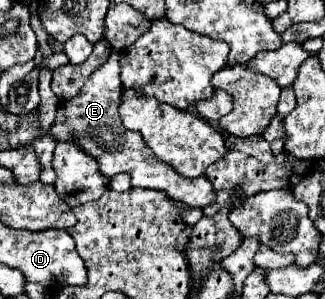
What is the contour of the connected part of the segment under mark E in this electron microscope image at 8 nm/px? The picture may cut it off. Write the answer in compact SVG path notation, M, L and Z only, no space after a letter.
M112 52L106 66L100 66L82 86L80 94L68 102L62 102L56 110L56 120L50 126L50 136L56 142L70 142L74 140L88 156L98 162L100 174L112 178L116 174L128 172L132 178L132 186L162 190L170 198L180 200L188 206L202 208L214 202L214 188L210 186L208 178L184 178L172 166L158 160L154 152L144 144L138 132L130 132L122 126L122 118L118 114L118 102L122 96L122 80L120 80L120 64L118 52Z

